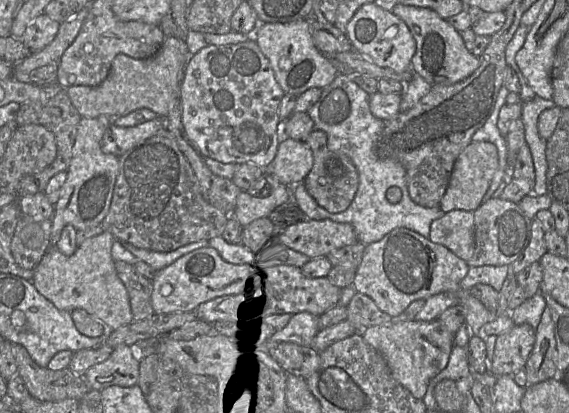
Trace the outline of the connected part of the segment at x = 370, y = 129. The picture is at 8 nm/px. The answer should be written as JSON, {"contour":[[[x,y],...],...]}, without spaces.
{"contour":[[[338,74],[329,85],[322,88],[317,102],[307,111],[315,129],[327,134],[327,148],[351,159],[359,174],[359,185],[350,206],[338,214],[321,208],[309,195],[303,181],[292,188],[292,199],[307,220],[331,220],[350,224],[357,241],[369,245],[382,239],[395,228],[407,228],[429,239],[431,223],[445,213],[439,208],[426,208],[416,204],[409,196],[406,171],[402,164],[383,159],[377,154],[377,143],[385,122],[376,118],[370,110],[370,95],[347,75]]]}

